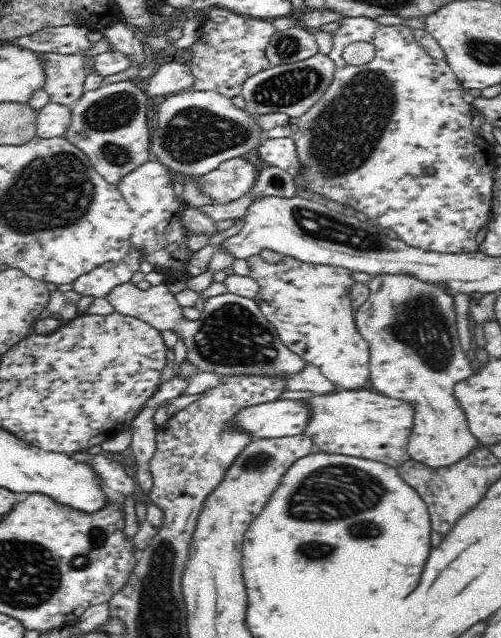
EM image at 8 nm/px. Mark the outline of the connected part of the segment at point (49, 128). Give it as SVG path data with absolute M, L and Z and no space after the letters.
M49 101L36 116L36 135L41 138L63 137L69 128L71 106Z

